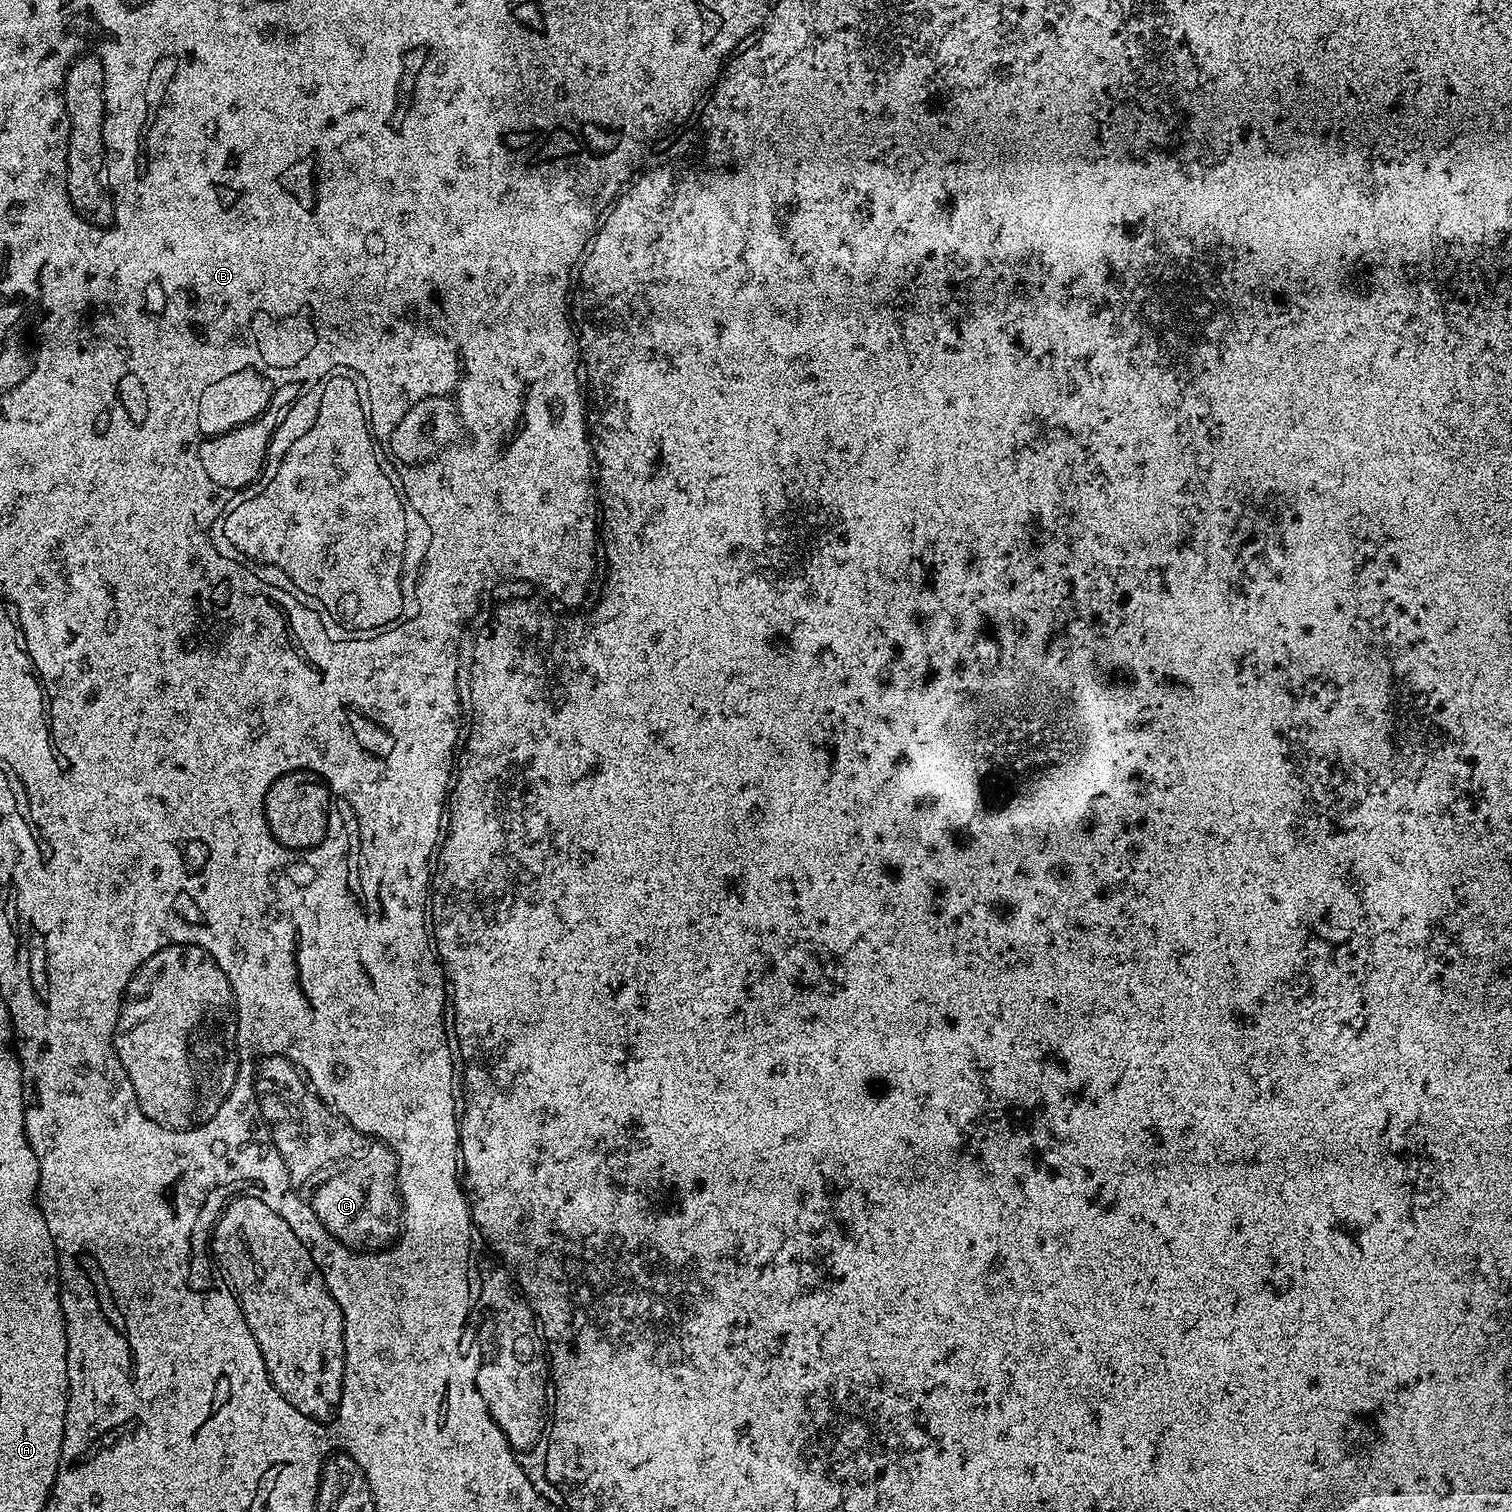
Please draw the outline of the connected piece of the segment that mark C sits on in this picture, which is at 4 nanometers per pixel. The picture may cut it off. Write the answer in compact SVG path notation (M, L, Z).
M252 1052L248 1084L252 1087L250 1099L256 1104L256 1116L260 1116L260 1128L268 1132L268 1144L272 1144L276 1156L280 1156L288 1192L312 1212L312 1220L320 1224L324 1236L328 1236L332 1244L340 1244L348 1256L360 1256L360 1260L376 1260L376 1256L397 1252L406 1234L406 1201L396 1144L392 1144L388 1136L376 1136L376 1132L352 1124L352 1116L344 1116L344 1112L320 1092L318 1078L309 1074L300 1060L292 1060L288 1052Z

